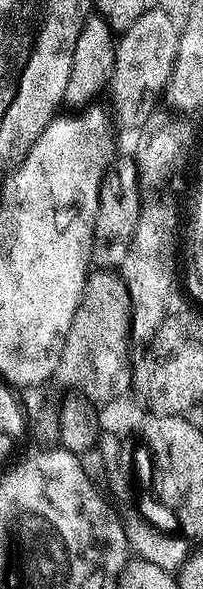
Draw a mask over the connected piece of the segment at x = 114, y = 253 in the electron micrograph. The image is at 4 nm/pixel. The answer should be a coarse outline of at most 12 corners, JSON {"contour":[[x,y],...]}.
{"contour":[[134,156],[103,173],[91,260],[122,266],[139,218]]}

